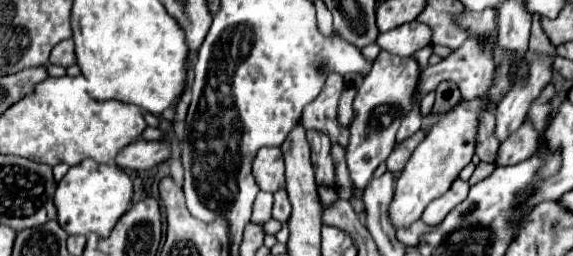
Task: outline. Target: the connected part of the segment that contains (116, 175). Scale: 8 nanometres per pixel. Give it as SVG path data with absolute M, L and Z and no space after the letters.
M84 159L82 163L68 169L64 179L58 183L54 203L58 209L58 223L70 235L98 233L108 237L116 221L126 213L132 199L132 181L124 169L114 165L102 165L94 159Z

